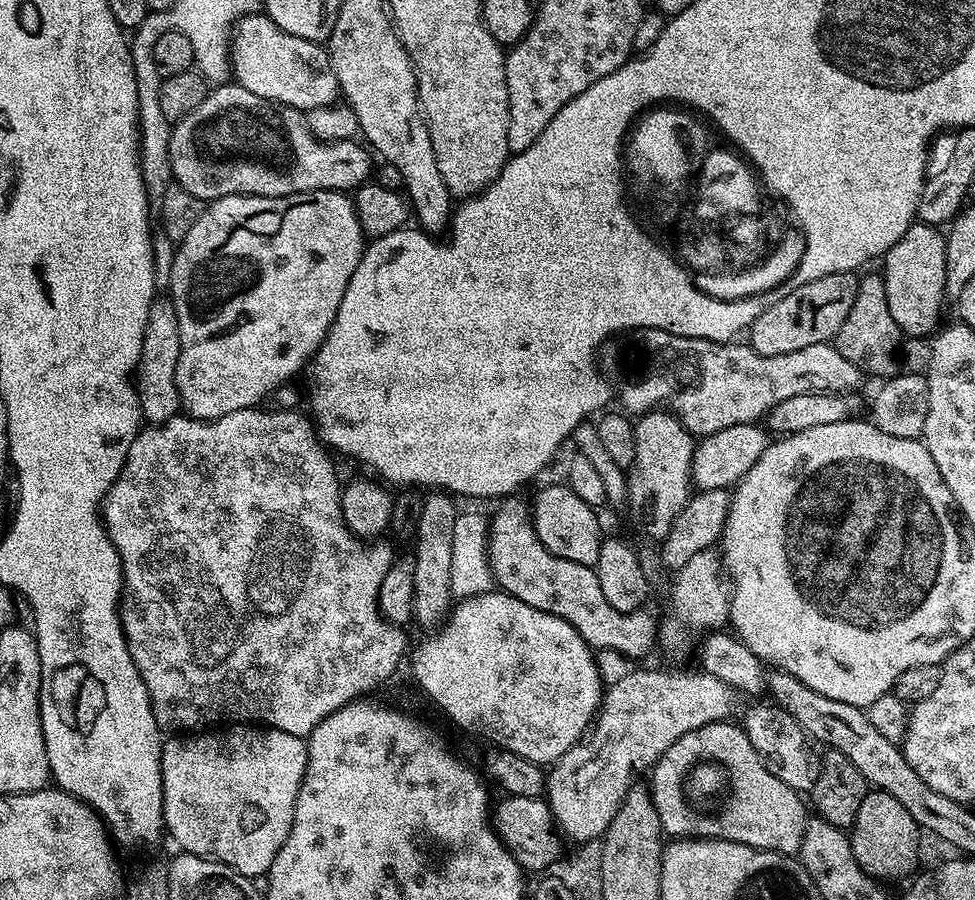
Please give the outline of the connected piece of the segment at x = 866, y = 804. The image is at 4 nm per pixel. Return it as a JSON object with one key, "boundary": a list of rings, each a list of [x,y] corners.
{"boundary":[[[869,790],[866,798],[862,798],[862,806],[858,806],[858,818],[854,818],[850,829],[852,849],[858,866],[862,866],[866,874],[875,876],[881,882],[900,880],[908,875],[911,877],[917,871],[920,836],[922,830],[914,818],[910,818],[906,806],[902,806],[898,798],[879,790]]]}

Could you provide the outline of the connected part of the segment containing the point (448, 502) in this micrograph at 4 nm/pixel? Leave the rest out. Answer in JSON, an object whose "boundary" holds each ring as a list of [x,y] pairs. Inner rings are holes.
{"boundary":[[[432,492],[425,499],[423,508],[418,515],[414,537],[414,554],[412,554],[412,577],[414,578],[414,598],[412,599],[413,617],[424,626],[439,625],[452,606],[453,594],[450,590],[450,561],[453,549],[454,522],[457,521],[460,510],[455,506],[455,499],[447,493]]]}

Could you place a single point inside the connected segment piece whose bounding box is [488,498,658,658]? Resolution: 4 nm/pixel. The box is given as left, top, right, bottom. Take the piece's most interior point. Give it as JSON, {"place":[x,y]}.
{"place":[521,566]}

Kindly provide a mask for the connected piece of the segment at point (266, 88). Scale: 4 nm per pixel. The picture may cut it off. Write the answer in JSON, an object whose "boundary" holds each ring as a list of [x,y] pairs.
{"boundary":[[[248,13],[236,21],[229,55],[235,81],[260,98],[305,112],[335,103],[339,97],[337,78],[327,49],[317,41],[297,38],[282,31],[263,13]]]}

